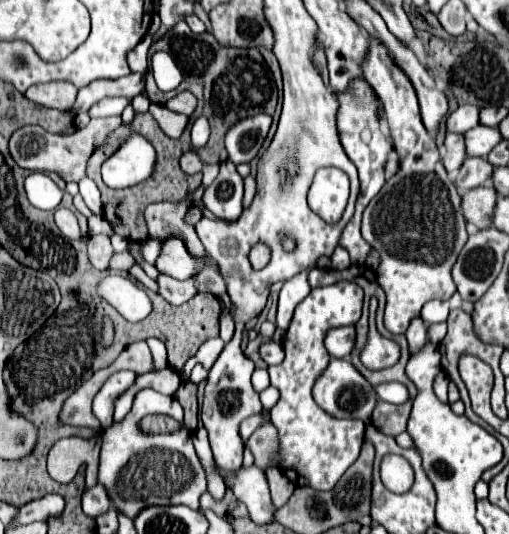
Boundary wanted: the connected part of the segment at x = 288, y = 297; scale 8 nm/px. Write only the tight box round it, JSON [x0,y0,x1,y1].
[274,272,310,340]

